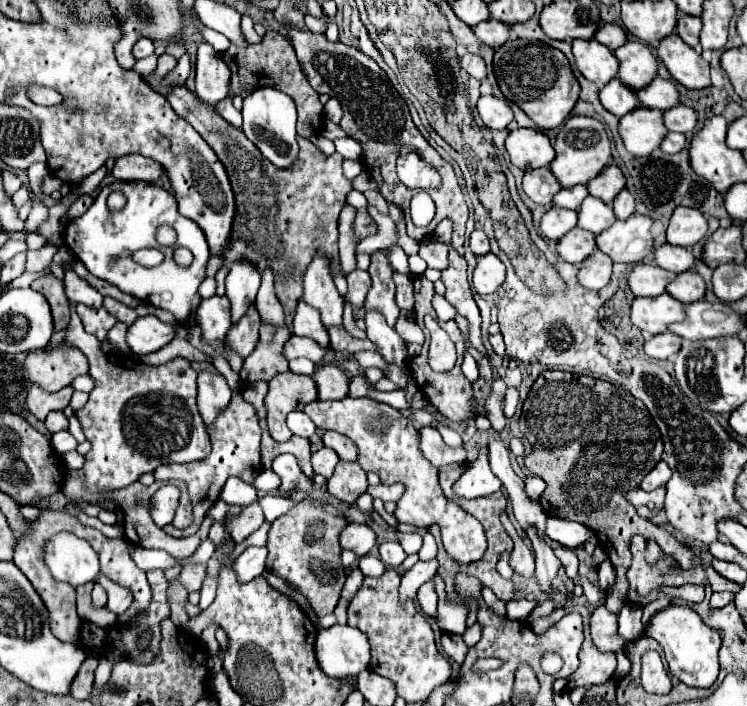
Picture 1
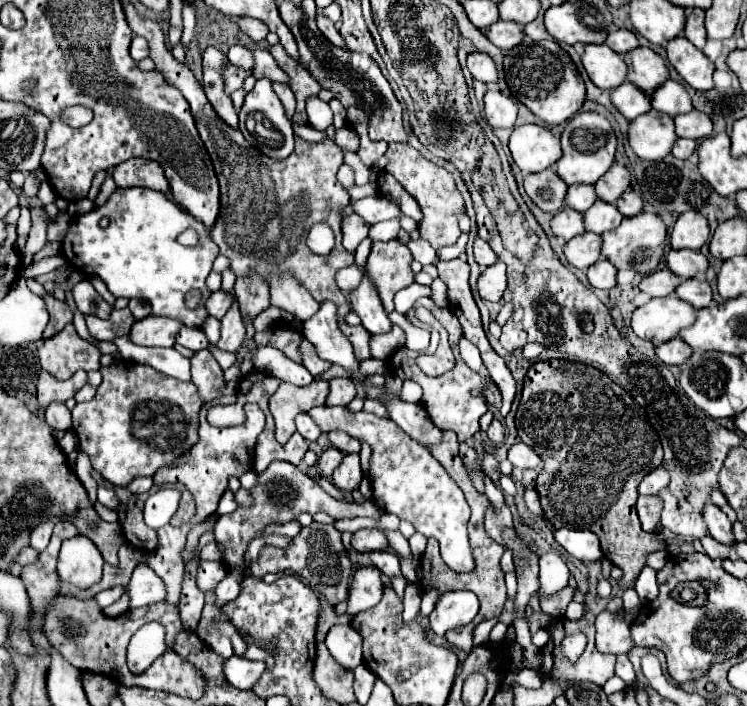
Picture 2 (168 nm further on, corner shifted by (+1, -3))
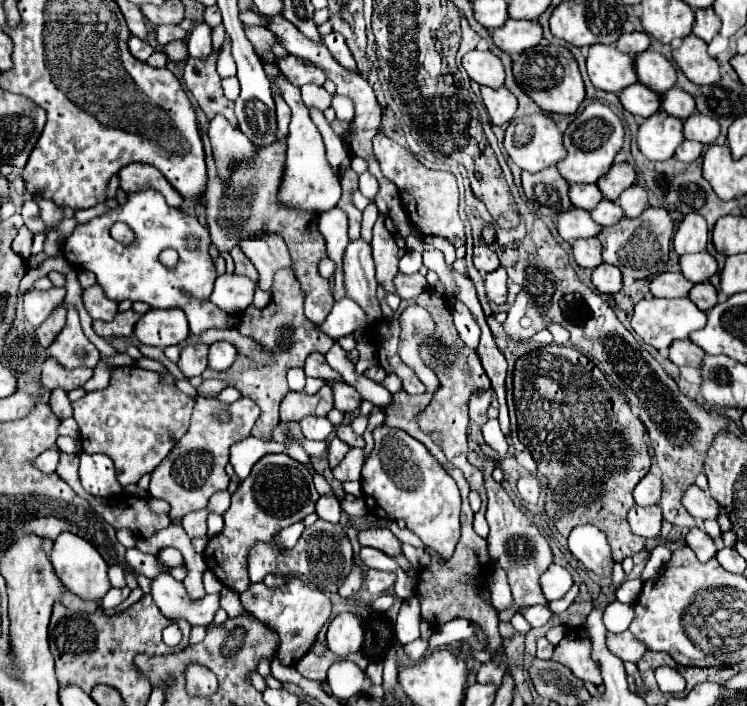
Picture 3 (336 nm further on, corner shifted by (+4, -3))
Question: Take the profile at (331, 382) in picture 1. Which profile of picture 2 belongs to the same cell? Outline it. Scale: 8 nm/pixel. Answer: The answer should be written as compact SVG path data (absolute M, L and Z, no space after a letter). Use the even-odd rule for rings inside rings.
M331 379L327 405L349 405L355 397L355 383L351 379Z

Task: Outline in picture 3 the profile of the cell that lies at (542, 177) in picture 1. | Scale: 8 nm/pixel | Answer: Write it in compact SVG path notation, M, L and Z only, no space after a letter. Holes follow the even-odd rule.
M548 167L540 173L528 173L522 171L522 187L534 205L542 211L542 215L552 213L564 213L572 209L572 203L568 199L568 181L558 173L556 167Z

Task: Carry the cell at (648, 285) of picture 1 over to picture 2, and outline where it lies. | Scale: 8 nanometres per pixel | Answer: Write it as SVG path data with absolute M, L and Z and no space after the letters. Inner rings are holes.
M657 269L641 279L639 289L651 297L667 297L675 293L677 285L679 285L677 275L673 275L669 269Z

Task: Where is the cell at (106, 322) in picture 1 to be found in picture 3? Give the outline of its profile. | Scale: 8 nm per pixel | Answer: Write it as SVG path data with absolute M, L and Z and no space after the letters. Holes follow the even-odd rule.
M130 309L130 311L118 313L112 321L94 321L94 331L104 339L126 337L126 335L132 335L138 319L140 319L140 313Z

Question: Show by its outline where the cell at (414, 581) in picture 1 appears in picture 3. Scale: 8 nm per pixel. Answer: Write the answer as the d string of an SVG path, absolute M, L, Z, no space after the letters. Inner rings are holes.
M410 597L402 603L402 609L398 613L398 621L394 625L394 637L404 645L420 637L420 607L418 599Z

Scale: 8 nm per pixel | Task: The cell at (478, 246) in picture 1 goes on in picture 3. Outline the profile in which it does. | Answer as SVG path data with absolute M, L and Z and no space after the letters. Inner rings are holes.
M488 245L474 247L474 267L476 267L482 275L498 269L498 267L500 267L498 255L496 255Z

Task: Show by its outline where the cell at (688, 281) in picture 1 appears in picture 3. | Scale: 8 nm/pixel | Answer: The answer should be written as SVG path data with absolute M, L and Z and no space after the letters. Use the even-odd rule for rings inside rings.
M708 281L694 285L688 297L690 297L690 299L696 303L696 307L702 309L702 311L708 311L708 309L712 309L712 307L718 303L716 287L714 287L712 283L708 283Z

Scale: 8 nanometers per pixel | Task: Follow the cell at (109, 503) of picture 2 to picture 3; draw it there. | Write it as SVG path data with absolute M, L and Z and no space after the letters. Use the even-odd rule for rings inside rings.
M80 453L80 481L90 495L112 497L120 495L124 489L116 479L114 463L108 455Z

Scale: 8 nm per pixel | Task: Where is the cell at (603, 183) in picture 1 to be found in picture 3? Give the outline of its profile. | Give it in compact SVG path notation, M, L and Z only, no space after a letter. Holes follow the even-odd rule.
M614 163L614 167L602 179L598 179L600 191L610 201L616 201L620 193L632 187L634 183L636 183L636 171L630 163Z

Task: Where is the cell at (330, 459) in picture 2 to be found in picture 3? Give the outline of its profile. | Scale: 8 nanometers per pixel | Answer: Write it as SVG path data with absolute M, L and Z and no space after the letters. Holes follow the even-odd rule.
M334 437L330 441L330 445L328 445L328 461L330 461L330 467L336 467L344 459L344 455L348 451L350 451L350 447L344 441L340 441L338 437Z

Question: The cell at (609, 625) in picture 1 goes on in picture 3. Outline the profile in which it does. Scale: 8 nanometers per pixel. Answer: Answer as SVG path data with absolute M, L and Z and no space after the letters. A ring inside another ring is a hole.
M624 631L620 635L614 635L614 633L608 633L608 647L614 655L618 655L622 661L632 661L636 663L646 651L646 643L642 643L640 639L636 639L630 631Z

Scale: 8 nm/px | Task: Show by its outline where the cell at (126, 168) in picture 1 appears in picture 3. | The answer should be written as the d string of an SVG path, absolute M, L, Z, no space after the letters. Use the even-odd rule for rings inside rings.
M132 163L128 167L124 167L120 173L120 187L126 193L136 193L136 191L146 191L146 189L154 189L160 191L166 199L166 203L170 207L182 207L184 199L182 195L164 179L164 175L152 167L152 165L144 165L144 163Z

